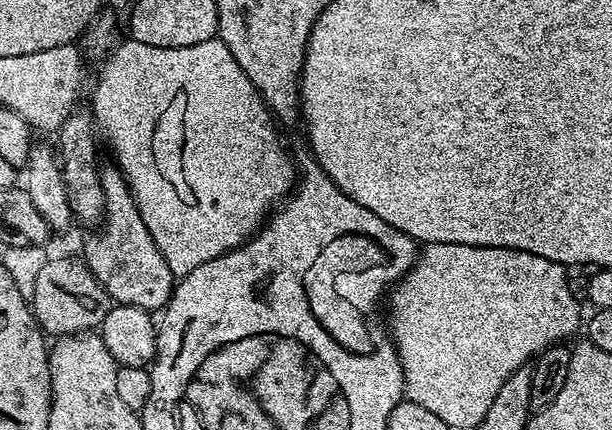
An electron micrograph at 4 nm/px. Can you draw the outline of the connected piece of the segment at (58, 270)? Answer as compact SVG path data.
M70 256L47 259L44 270L36 281L36 294L32 301L34 319L38 327L50 338L79 336L101 329L104 318L110 312L112 301L92 274L85 259L73 260Z

